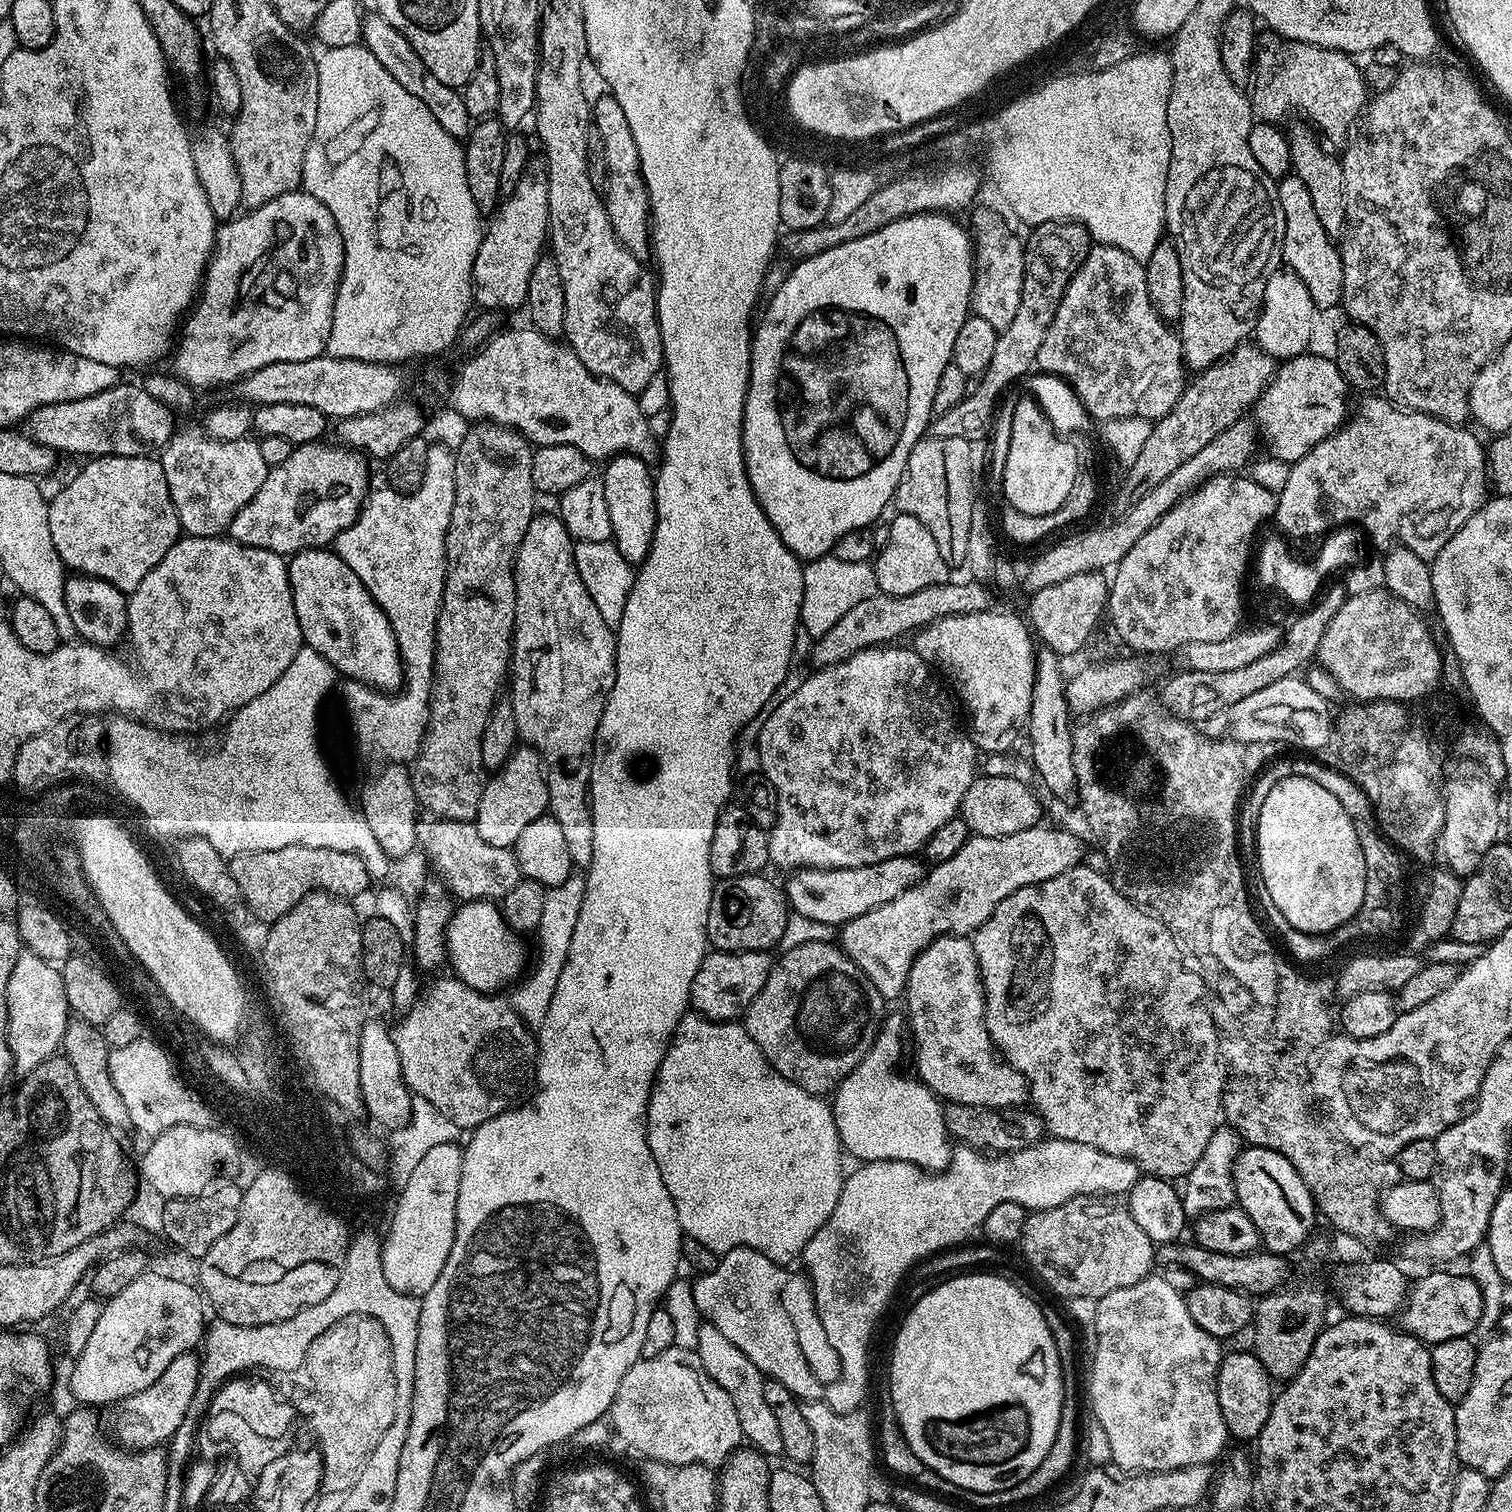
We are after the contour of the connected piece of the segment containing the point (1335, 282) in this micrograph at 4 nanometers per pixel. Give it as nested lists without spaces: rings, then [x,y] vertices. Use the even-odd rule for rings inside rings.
[[[1289,174],[1277,183],[1278,202],[1282,202],[1282,214],[1286,214],[1286,234],[1282,260],[1285,265],[1310,290],[1317,309],[1335,308],[1344,298],[1344,263],[1340,257],[1341,249],[1334,245],[1333,237],[1322,230],[1322,222],[1314,210],[1314,198],[1310,198],[1310,190],[1306,182],[1295,174]]]

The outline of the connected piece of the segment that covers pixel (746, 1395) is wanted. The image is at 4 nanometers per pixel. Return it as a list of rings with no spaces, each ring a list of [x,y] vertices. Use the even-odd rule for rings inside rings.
[[[707,1322],[701,1323],[701,1328],[696,1332],[694,1350],[702,1358],[702,1366],[730,1394],[734,1402],[734,1410],[738,1410],[740,1425],[744,1431],[747,1443],[763,1452],[769,1458],[778,1457],[783,1453],[782,1433],[778,1430],[778,1418],[774,1418],[774,1410],[766,1402],[766,1376],[761,1370],[738,1348],[730,1342],[722,1330],[718,1330]]]

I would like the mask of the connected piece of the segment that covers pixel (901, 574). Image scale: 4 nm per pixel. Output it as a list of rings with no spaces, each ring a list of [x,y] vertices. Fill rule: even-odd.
[[[903,514],[893,515],[888,524],[888,537],[882,540],[874,556],[876,569],[876,587],[891,596],[914,594],[926,586],[943,584],[949,579],[950,566],[942,558],[942,550],[934,540],[934,534],[918,522],[918,518]]]

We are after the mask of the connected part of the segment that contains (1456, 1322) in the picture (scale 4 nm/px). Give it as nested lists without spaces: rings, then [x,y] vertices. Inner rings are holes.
[[[1428,1272],[1420,1281],[1411,1285],[1406,1301],[1406,1307],[1399,1313],[1399,1327],[1407,1332],[1409,1336],[1417,1336],[1425,1344],[1441,1344],[1450,1338],[1471,1337],[1472,1331],[1480,1328],[1482,1318],[1482,1290],[1472,1281],[1472,1277],[1467,1274],[1455,1276],[1452,1272]]]

